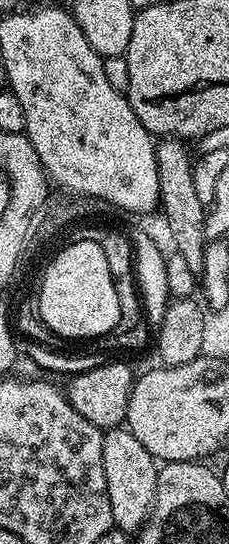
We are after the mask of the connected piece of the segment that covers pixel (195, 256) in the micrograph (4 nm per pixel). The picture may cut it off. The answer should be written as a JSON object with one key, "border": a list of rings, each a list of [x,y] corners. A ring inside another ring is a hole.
{"border":[[[161,137],[156,142],[156,163],[158,164],[158,188],[160,189],[159,209],[164,210],[164,222],[168,225],[168,234],[172,237],[175,253],[180,254],[190,264],[190,268],[198,272],[204,263],[204,247],[208,245],[210,239],[206,234],[206,220],[208,211],[198,200],[197,189],[194,188],[194,176],[192,175],[194,158],[188,155],[188,150],[183,141],[179,138]]]}

